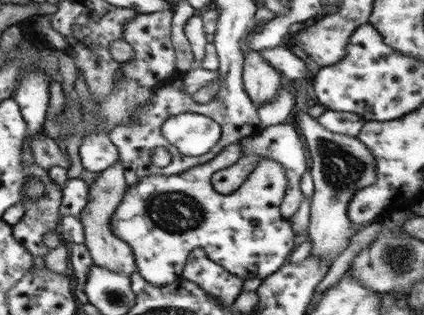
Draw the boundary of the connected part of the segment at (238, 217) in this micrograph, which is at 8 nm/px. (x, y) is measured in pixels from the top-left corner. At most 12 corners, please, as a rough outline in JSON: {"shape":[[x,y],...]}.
{"shape":[[238,140],[178,175],[128,185],[112,230],[162,287],[202,248],[244,282],[298,246],[282,164],[233,194],[210,178]]}

